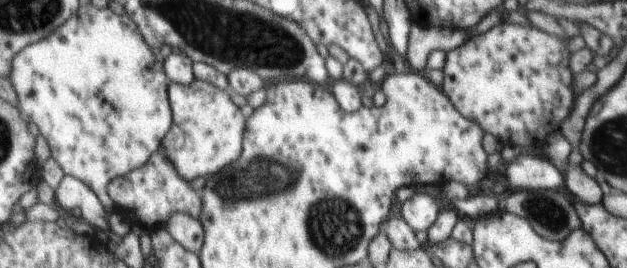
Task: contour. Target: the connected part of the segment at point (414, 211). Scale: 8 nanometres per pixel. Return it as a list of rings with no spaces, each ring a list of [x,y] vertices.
[[[414,194],[400,204],[400,218],[415,232],[427,230],[438,216],[438,204],[426,194]]]

